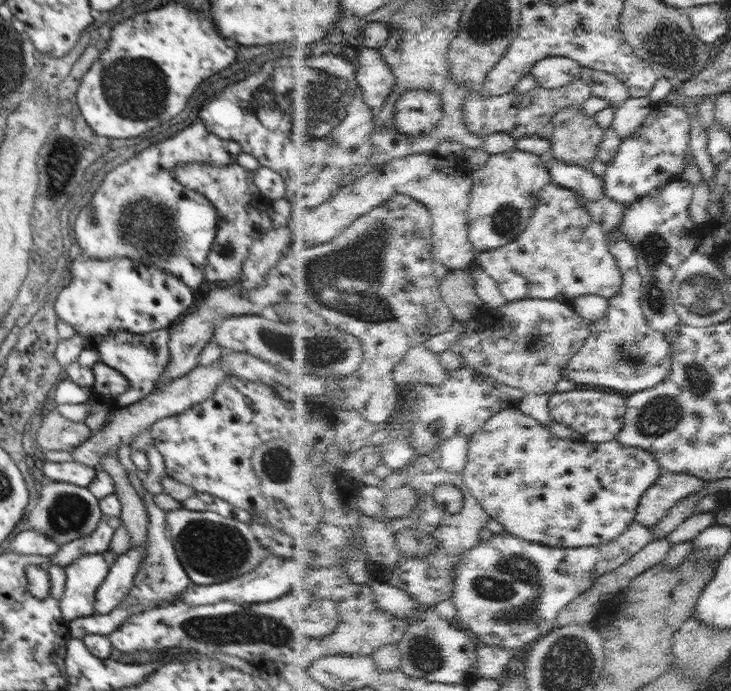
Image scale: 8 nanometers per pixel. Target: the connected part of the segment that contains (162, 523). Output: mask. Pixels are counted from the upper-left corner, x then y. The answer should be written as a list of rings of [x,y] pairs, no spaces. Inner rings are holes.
[[[145,488],[144,495],[145,503],[149,514],[150,526],[147,530],[147,545],[145,550],[144,566],[139,569],[133,582],[131,591],[121,600],[125,604],[139,604],[139,606],[147,606],[148,609],[153,609],[157,606],[157,602],[161,600],[175,600],[190,586],[190,579],[186,571],[182,568],[180,560],[178,560],[174,545],[169,540],[166,532],[166,512],[158,508],[153,501],[153,495]]]

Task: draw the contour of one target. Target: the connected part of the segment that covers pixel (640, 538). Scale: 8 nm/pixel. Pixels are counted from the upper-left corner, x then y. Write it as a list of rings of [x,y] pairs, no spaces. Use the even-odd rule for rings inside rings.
[[[636,521],[624,535],[612,542],[582,548],[551,547],[526,540],[523,536],[508,531],[503,535],[494,535],[491,539],[482,539],[455,568],[457,579],[453,599],[458,605],[457,619],[481,644],[525,651],[526,644],[532,644],[556,629],[556,621],[562,611],[576,598],[588,592],[599,578],[614,572],[644,550],[654,539],[658,539],[655,529]]]

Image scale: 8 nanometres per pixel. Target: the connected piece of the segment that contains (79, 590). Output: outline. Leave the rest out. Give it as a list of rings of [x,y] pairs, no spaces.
[[[110,550],[85,554],[67,566],[67,580],[61,600],[64,620],[69,622],[95,614],[96,591],[108,576],[116,557]]]

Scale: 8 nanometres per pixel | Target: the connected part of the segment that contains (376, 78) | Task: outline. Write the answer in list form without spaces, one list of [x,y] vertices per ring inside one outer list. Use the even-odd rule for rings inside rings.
[[[364,48],[360,52],[359,62],[357,79],[360,88],[364,90],[367,103],[379,114],[398,84],[396,73],[376,48]]]

